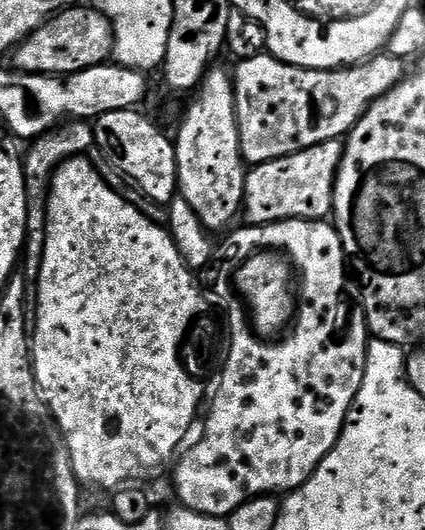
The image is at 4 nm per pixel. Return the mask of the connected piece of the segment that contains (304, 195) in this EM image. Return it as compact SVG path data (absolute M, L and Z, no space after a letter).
M327 140L301 152L257 164L244 177L242 216L248 224L269 224L279 220L328 220L336 171L344 153L340 140Z

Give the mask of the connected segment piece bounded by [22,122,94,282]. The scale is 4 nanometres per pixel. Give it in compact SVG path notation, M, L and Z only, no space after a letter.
M65 122L51 128L42 136L27 145L28 153L23 153L24 181L26 182L26 234L22 253L22 275L25 281L35 281L40 275L40 263L44 253L44 227L46 226L46 205L48 190L52 187L52 173L68 159L69 156L87 153L94 144L94 128L88 122Z

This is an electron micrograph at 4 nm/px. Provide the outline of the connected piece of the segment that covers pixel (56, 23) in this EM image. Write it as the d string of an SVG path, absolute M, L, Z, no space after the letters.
M77 6L64 8L53 14L38 30L34 30L22 43L16 45L11 53L11 67L18 72L42 74L43 76L68 76L71 72L81 72L90 66L105 63L112 54L112 24L95 7Z

